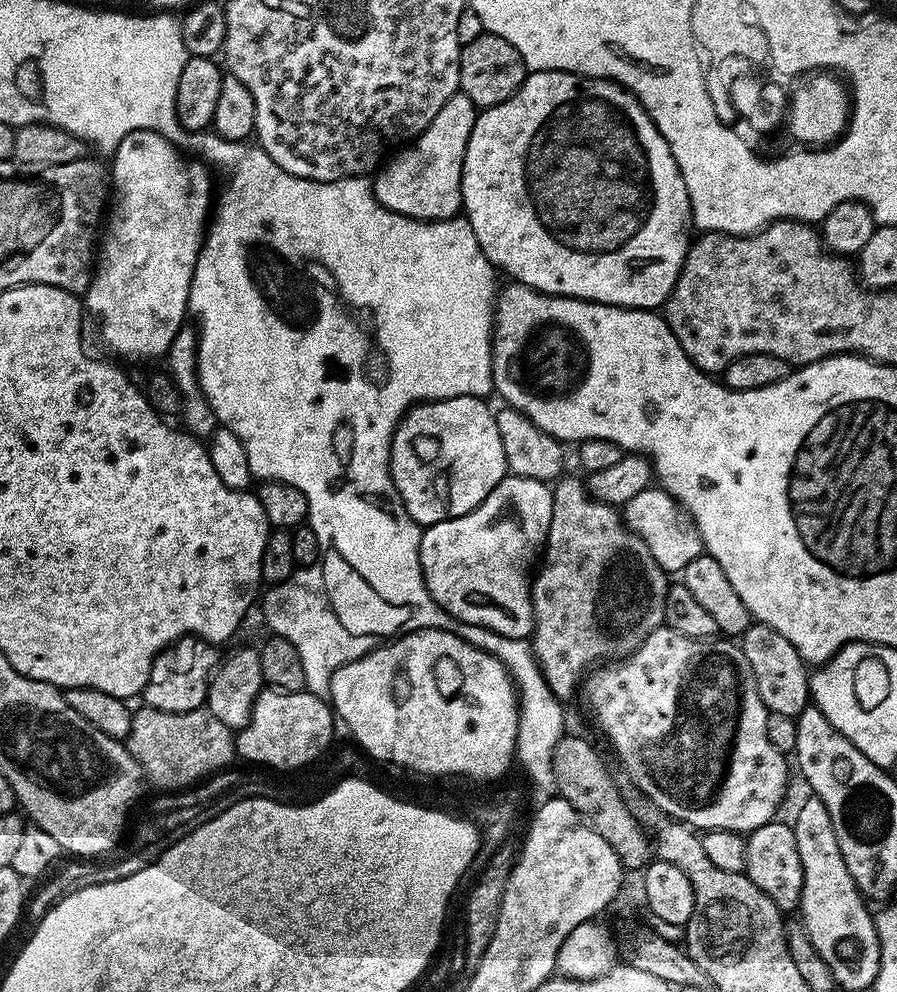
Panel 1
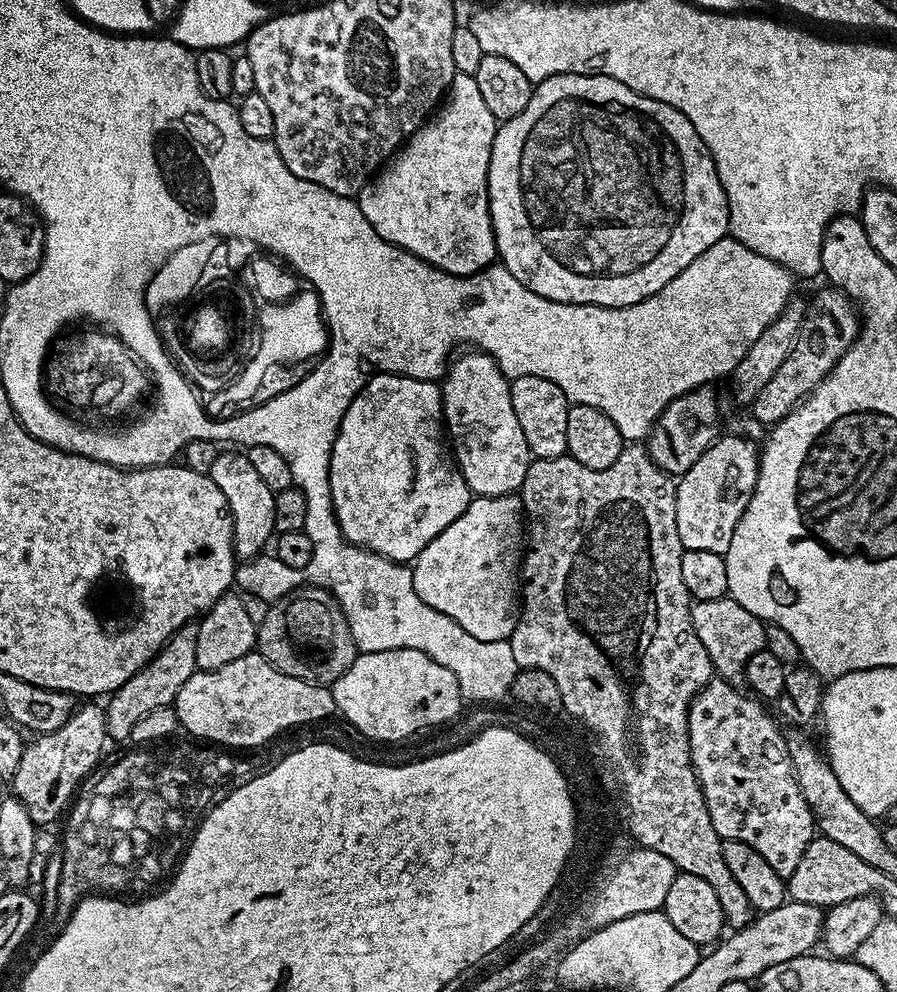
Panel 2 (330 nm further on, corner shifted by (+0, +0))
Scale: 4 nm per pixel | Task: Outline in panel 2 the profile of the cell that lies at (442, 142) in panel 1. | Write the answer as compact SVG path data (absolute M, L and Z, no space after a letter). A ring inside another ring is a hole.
M457 72L439 107L360 189L358 203L362 214L366 214L366 222L370 222L386 242L404 248L444 272L473 276L489 267L497 259L488 197L490 150L494 146L497 127L494 114L490 114L478 90L476 77Z

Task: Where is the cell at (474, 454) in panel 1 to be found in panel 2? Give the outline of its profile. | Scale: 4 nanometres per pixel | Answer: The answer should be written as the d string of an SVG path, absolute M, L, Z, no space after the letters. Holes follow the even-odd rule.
M377 372L369 376L360 393L350 402L350 406L338 426L338 434L334 438L330 458L330 494L332 495L332 509L336 516L334 523L340 527L349 544L355 544L357 548L368 548L372 552L386 557L387 560L412 562L427 544L434 542L434 538L438 538L438 534L442 534L442 530L446 530L446 526L450 526L450 522L454 522L454 518L458 518L468 509L468 503L473 500L474 494L468 489L466 478L456 467L453 457L445 448L446 425L440 390L441 385L435 380L400 376L397 372Z

